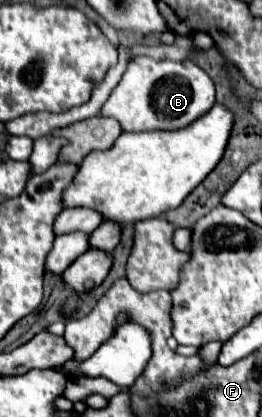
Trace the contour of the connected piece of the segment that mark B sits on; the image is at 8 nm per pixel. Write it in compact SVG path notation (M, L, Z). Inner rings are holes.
M136 56L130 60L122 80L104 102L100 116L120 122L122 132L146 130L180 130L204 116L214 106L214 82L190 60L154 60Z

